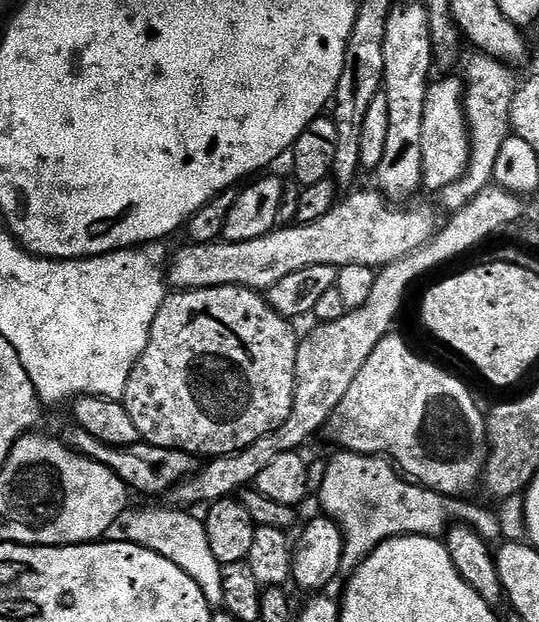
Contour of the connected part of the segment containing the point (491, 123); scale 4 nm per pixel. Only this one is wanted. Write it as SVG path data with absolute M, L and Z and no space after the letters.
M475 54L464 73L464 114L469 125L469 143L471 157L464 176L456 182L443 187L438 192L441 205L448 213L460 211L493 182L494 163L498 152L510 134L511 123L509 110L512 108L513 97L516 94L518 78L516 79L511 66L500 63L488 55Z

